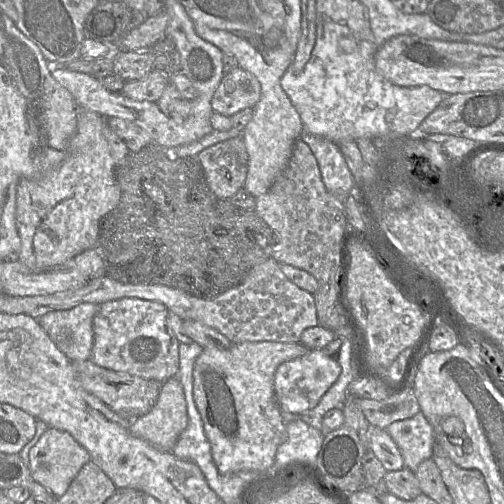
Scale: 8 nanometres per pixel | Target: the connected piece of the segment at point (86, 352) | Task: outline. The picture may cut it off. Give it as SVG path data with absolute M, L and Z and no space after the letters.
M82 303L68 310L51 311L38 323L57 348L71 361L90 359L93 346L93 318L99 305Z

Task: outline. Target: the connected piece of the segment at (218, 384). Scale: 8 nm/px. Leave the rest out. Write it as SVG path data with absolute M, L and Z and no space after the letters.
M270 341L234 343L227 350L203 349L193 368L193 399L211 446L213 461L220 473L267 471L273 465L276 451L285 441L284 417L274 392L274 373L280 364L302 357L307 351L301 343Z

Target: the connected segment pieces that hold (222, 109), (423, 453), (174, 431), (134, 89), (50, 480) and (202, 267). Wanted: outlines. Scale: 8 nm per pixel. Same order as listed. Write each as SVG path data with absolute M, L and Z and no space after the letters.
M237 67L224 74L211 99L212 110L231 117L245 108L253 108L260 99L260 83L256 77Z
M421 411L412 418L391 423L385 430L397 444L405 468L415 473L422 461L432 457L435 432Z
M173 377L161 385L155 405L145 415L131 419L130 433L163 451L172 451L188 424L181 383Z
M153 69L140 80L125 82L121 94L133 100L156 103L169 83L168 75Z
M49 427L29 451L29 469L33 479L61 497L81 468L91 460L89 452L66 431Z
M157 144L148 145L137 152L130 152L124 163L116 167L115 178L121 190L121 198L118 205L101 219L98 244L94 248L98 248L104 257L104 276L111 279L132 285L162 285L201 299L213 299L240 285L255 265L270 258L275 251L277 237L273 230L254 212L256 198L246 189L241 188L229 199L221 199L209 188L196 156L170 160L166 155L166 150Z

